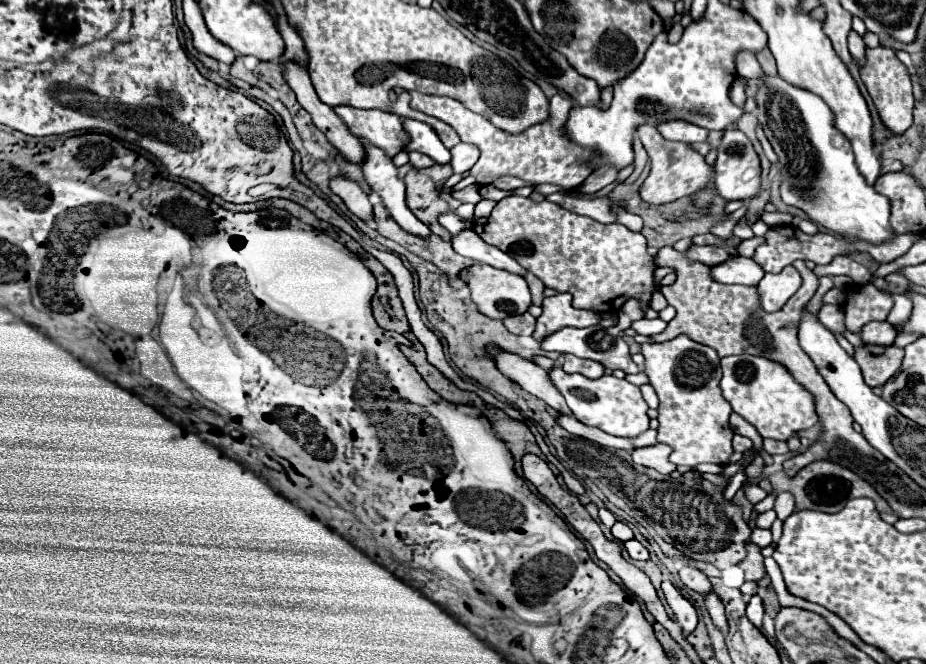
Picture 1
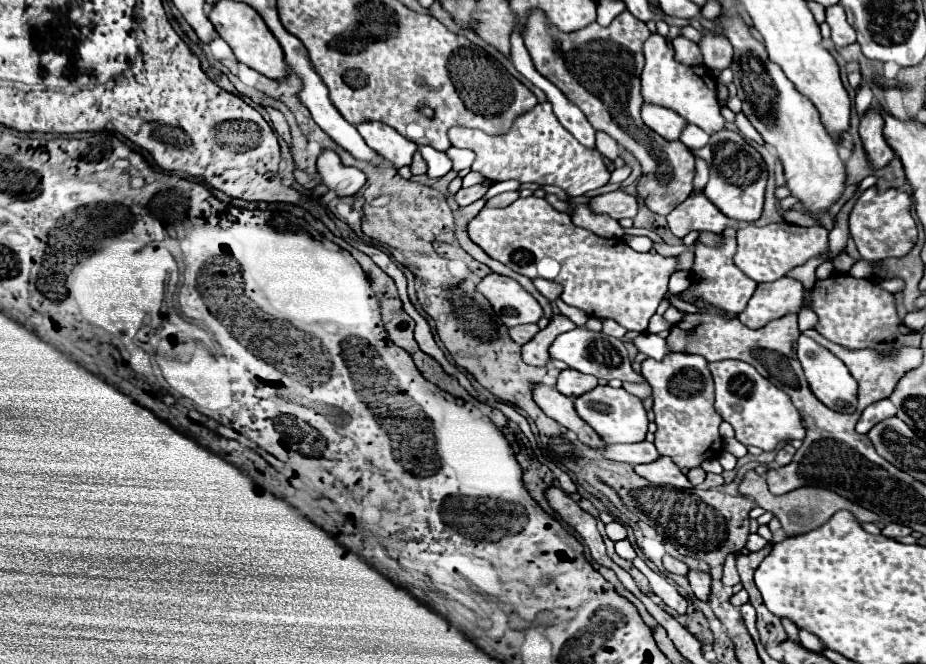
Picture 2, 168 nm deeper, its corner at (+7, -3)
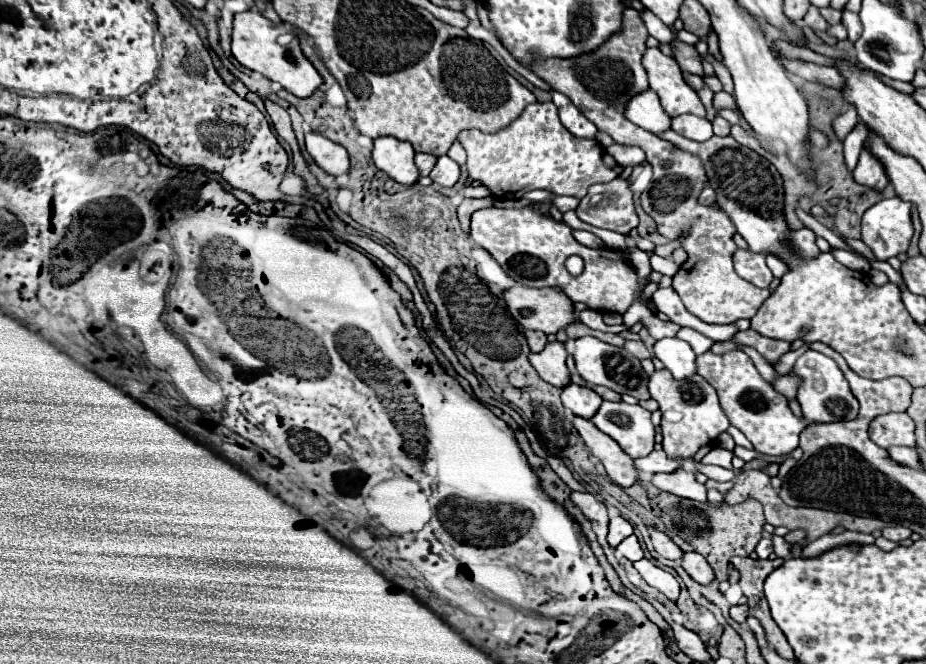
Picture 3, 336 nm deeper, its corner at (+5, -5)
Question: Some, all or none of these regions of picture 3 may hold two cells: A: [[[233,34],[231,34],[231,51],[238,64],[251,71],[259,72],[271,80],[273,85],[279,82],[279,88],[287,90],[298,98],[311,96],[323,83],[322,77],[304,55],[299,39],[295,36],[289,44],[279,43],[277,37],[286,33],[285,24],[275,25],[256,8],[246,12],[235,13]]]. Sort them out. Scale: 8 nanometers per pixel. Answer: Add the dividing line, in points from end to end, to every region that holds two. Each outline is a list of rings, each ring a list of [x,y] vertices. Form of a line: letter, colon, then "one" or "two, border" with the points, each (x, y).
A: one

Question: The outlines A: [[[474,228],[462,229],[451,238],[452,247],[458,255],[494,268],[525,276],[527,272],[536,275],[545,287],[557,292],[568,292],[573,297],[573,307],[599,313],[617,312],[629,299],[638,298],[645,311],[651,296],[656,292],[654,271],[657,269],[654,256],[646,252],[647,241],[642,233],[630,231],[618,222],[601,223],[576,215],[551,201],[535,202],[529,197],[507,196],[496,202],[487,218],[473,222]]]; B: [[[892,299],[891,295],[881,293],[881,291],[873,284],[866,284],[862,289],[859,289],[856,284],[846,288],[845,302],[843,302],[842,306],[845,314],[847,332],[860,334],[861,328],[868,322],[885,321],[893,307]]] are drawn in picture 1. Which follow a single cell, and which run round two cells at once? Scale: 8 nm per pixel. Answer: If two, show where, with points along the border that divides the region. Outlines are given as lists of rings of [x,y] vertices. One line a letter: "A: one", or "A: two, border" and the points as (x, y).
A: two, border (474, 227), (489, 244), (509, 254), (527, 271)
B: one

